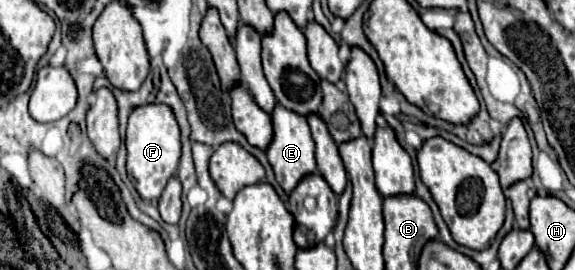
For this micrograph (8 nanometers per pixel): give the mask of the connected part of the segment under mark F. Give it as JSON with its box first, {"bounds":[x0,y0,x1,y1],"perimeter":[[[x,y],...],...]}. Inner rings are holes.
{"bounds":[126,105,180,203],"perimeter":[[[144,105],[132,111],[126,127],[126,149],[128,149],[126,171],[132,187],[144,201],[148,203],[158,201],[180,161],[180,129],[170,107]]]}

